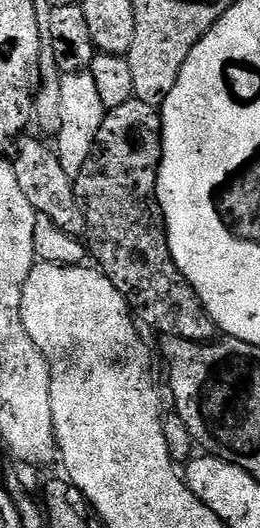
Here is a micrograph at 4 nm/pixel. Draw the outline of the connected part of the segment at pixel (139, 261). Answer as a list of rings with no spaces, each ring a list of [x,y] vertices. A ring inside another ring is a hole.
[[[135,99],[122,103],[122,107],[114,107],[107,110],[104,115],[104,122],[98,127],[96,139],[92,144],[88,158],[84,165],[79,169],[74,177],[74,188],[76,190],[76,202],[80,204],[82,215],[86,219],[86,249],[92,257],[100,272],[105,273],[110,279],[110,283],[114,283],[114,287],[124,297],[128,304],[129,312],[143,325],[150,329],[158,331],[161,336],[174,337],[180,339],[190,339],[191,341],[211,342],[217,334],[217,327],[210,319],[203,305],[197,298],[196,292],[190,287],[188,281],[182,275],[182,271],[178,271],[178,267],[174,263],[174,259],[170,255],[170,247],[168,246],[168,230],[164,227],[164,216],[160,213],[160,204],[156,201],[156,176],[160,170],[160,113],[155,108]]]

